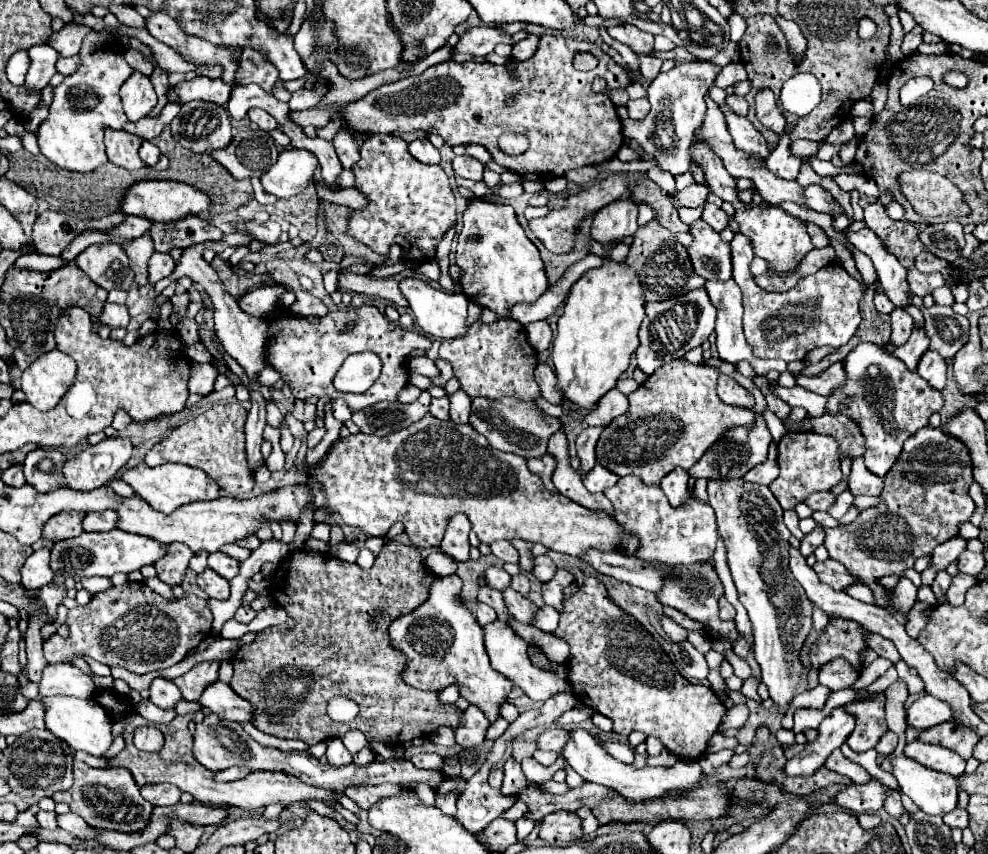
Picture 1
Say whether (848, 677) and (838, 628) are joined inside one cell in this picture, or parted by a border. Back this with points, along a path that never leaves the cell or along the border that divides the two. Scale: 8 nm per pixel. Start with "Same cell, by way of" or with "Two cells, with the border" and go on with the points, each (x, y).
Two cells, with the border (819, 684), (819, 669), (834, 658), (844, 657), (850, 661), (850, 664), (855, 665), (860, 670)

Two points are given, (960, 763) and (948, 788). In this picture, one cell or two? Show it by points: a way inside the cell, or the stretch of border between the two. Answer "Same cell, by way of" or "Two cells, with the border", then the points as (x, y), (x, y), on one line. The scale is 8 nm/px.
Two cells, with the border (903, 755), (916, 760), (916, 762), (923, 764), (926, 768), (945, 772), (959, 779)

